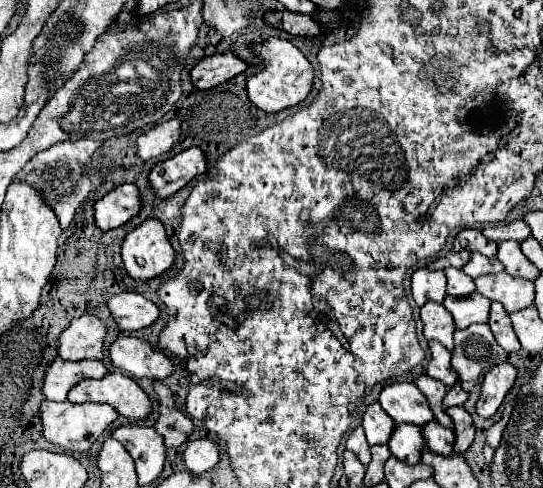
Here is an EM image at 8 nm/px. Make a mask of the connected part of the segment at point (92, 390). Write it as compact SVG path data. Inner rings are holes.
M108 373L102 379L82 379L70 389L68 401L108 403L128 419L144 419L152 409L142 387L124 373Z

